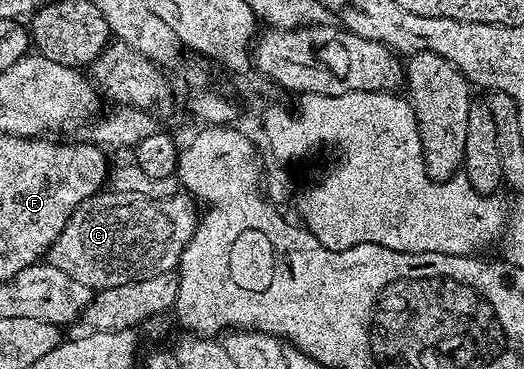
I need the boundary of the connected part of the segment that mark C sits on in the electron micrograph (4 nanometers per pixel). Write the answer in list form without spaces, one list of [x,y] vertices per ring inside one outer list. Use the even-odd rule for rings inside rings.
[[[101,191],[73,211],[66,227],[62,227],[62,235],[58,235],[49,247],[46,261],[94,291],[122,287],[122,283],[138,283],[138,279],[171,273],[179,266],[180,256],[194,235],[197,220],[197,202],[187,195],[150,199],[150,195],[138,195],[138,191]]]

